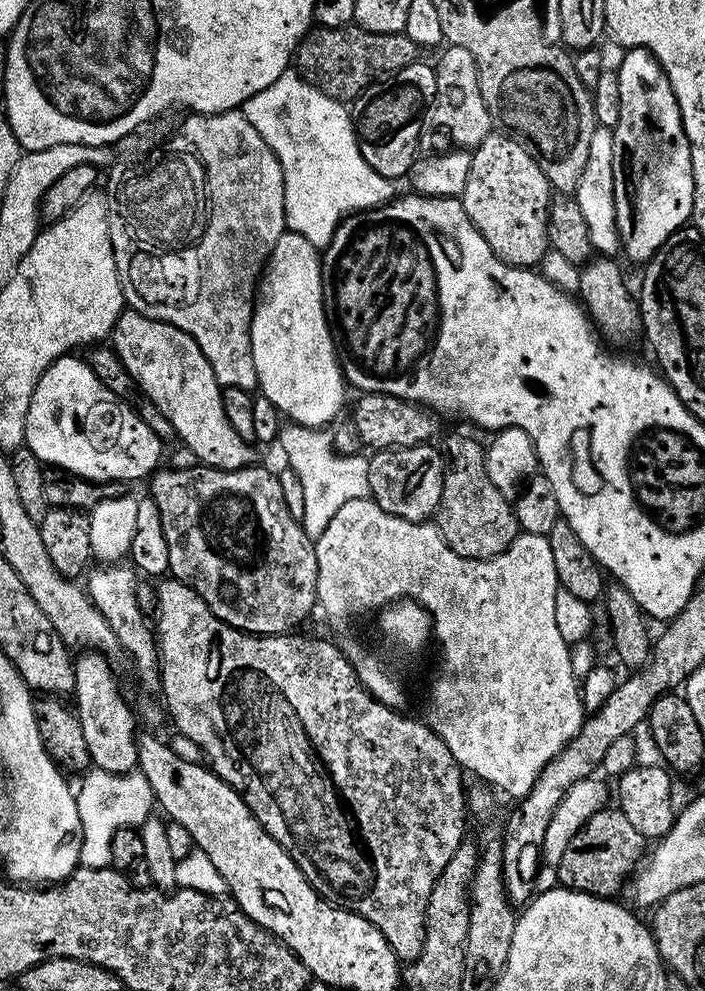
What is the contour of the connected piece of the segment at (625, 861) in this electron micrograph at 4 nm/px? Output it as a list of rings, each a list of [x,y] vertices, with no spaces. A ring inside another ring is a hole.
[[[606,806],[598,810],[582,826],[574,838],[570,838],[570,846],[562,853],[562,858],[554,865],[554,872],[561,885],[572,888],[576,892],[588,892],[591,896],[601,898],[615,897],[622,885],[635,871],[636,866],[646,855],[646,838],[634,830],[634,825],[622,814],[619,807]]]

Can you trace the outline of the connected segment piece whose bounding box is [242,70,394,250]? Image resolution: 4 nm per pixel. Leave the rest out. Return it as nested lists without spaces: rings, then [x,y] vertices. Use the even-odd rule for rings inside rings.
[[[289,70],[282,73],[278,78],[278,82],[266,86],[266,90],[258,90],[258,94],[254,94],[243,104],[242,111],[246,119],[250,122],[250,126],[254,126],[254,130],[258,130],[258,134],[262,134],[262,138],[266,138],[266,146],[270,146],[270,150],[274,150],[274,154],[282,166],[282,178],[284,179],[284,222],[287,231],[302,234],[302,238],[306,238],[306,242],[313,244],[316,249],[323,250],[326,247],[332,240],[332,236],[336,232],[336,227],[349,214],[355,214],[361,210],[370,208],[379,208],[393,199],[393,181],[386,179],[382,174],[378,174],[378,170],[374,170],[370,166],[370,162],[366,162],[366,158],[362,158],[362,150],[356,141],[356,129],[352,126],[352,117],[349,109],[343,103],[340,103],[334,98],[328,98],[322,94],[322,91],[316,90],[314,86],[310,86],[306,81],[301,80],[296,70]]]

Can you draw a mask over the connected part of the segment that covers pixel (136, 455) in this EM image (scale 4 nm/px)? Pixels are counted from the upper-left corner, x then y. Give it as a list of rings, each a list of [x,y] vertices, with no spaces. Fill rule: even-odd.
[[[75,355],[59,356],[52,365],[38,378],[38,386],[34,386],[34,394],[28,399],[26,410],[26,434],[24,443],[41,464],[53,468],[64,468],[75,476],[86,480],[107,482],[109,480],[140,480],[151,477],[157,471],[155,460],[160,456],[162,442],[138,418],[138,414],[128,404],[123,404],[94,374],[94,370],[83,359],[75,360]]]

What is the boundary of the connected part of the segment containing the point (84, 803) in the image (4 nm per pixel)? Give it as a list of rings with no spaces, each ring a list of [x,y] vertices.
[[[92,768],[81,780],[82,786],[76,792],[76,805],[83,830],[80,864],[85,868],[109,867],[110,839],[114,831],[144,824],[153,813],[155,796],[150,790],[150,782],[138,770],[116,775],[101,768]]]

